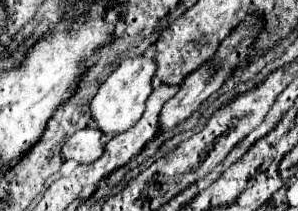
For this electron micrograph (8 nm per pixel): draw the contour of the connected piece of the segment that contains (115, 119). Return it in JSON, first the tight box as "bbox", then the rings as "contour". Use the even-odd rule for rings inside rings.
{"bbox":[91,55,157,137],"contour":[[[139,55],[139,57],[123,59],[121,65],[109,75],[109,79],[101,83],[97,95],[91,101],[91,113],[93,113],[93,119],[97,121],[97,127],[105,135],[111,137],[111,135],[123,133],[139,121],[139,117],[145,113],[145,101],[153,91],[151,81],[155,73],[157,73],[157,61],[153,57]]]}

